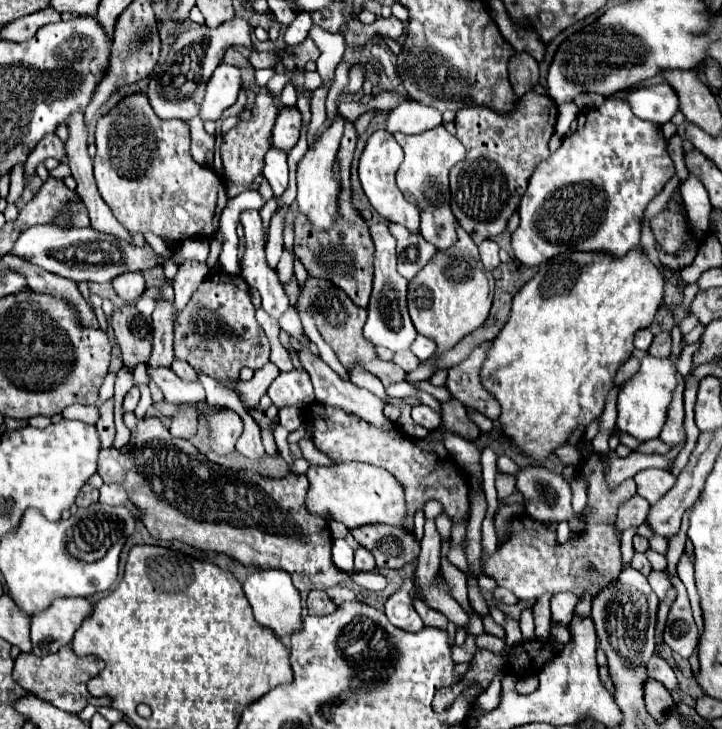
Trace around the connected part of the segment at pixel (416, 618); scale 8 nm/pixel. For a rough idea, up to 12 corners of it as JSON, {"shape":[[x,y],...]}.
{"shape":[[413,578],[386,601],[386,617],[404,631],[424,627],[412,607]]}

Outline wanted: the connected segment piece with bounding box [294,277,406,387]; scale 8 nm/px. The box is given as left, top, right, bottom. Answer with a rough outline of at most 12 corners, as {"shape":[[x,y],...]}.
{"shape":[[308,277],[294,309],[314,317],[322,339],[350,371],[384,387],[406,377],[362,335],[366,309],[332,281]]}

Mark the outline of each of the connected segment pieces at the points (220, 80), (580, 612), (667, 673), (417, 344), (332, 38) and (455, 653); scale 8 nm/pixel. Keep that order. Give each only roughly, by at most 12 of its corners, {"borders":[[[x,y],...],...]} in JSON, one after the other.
{"borders":[[[218,65],[206,85],[198,117],[218,121],[234,105],[240,85],[236,67]],[[590,593],[578,601],[574,613],[581,617],[590,617]],[[658,655],[648,661],[646,671],[674,689],[676,675]],[[418,335],[412,353],[420,361],[430,359],[436,351],[432,339]],[[313,25],[310,37],[320,47],[318,73],[332,85],[334,69],[346,49],[342,33]],[[466,637],[464,645],[452,647],[456,663],[470,661],[476,653],[476,637]]]}

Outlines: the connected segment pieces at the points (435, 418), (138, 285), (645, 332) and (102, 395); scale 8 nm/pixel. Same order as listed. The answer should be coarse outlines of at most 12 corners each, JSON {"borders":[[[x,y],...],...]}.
{"borders":[[[414,405],[414,423],[428,431],[440,427],[440,411]],[[140,271],[114,279],[114,291],[126,303],[138,301],[146,289]],[[640,329],[634,347],[648,351],[652,343],[650,329]],[[108,373],[99,392],[98,404],[114,395],[115,374]]]}

